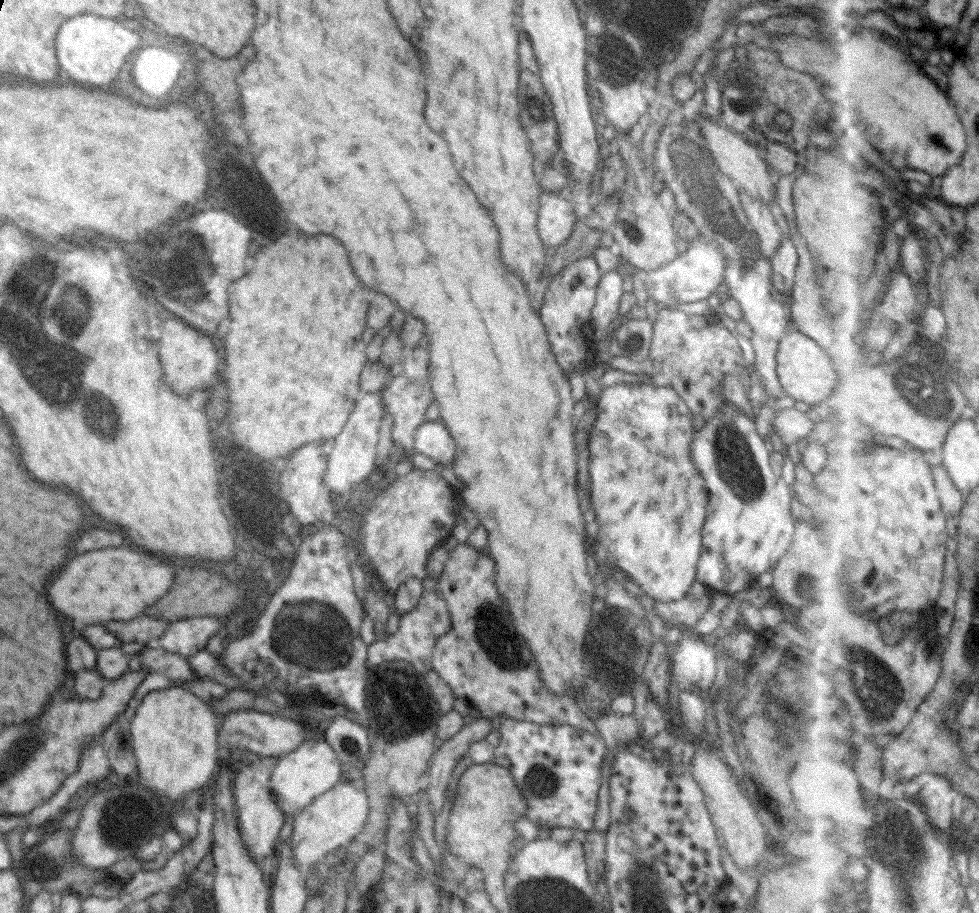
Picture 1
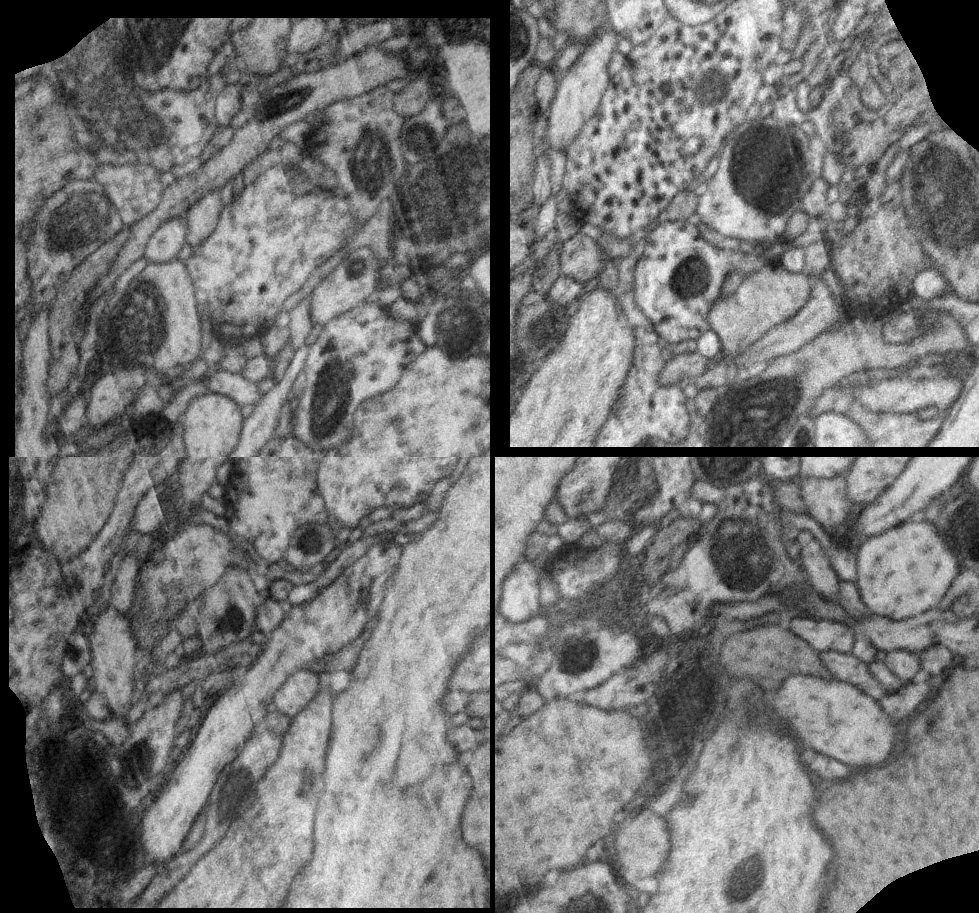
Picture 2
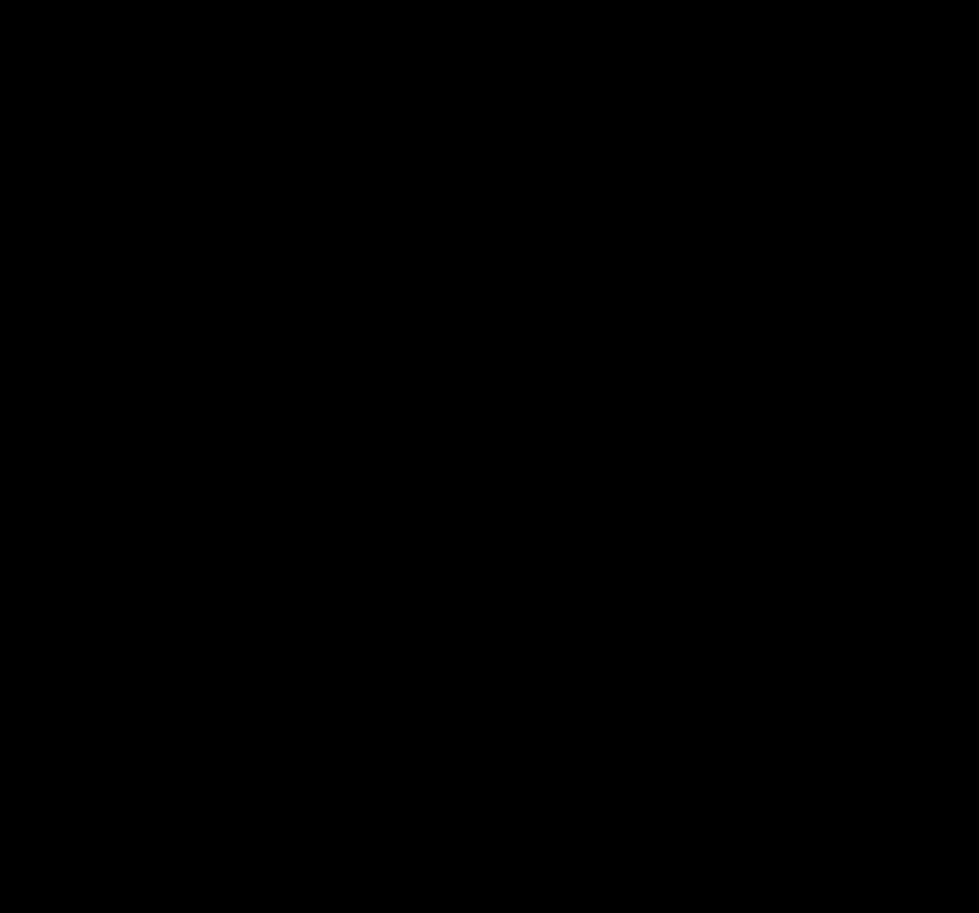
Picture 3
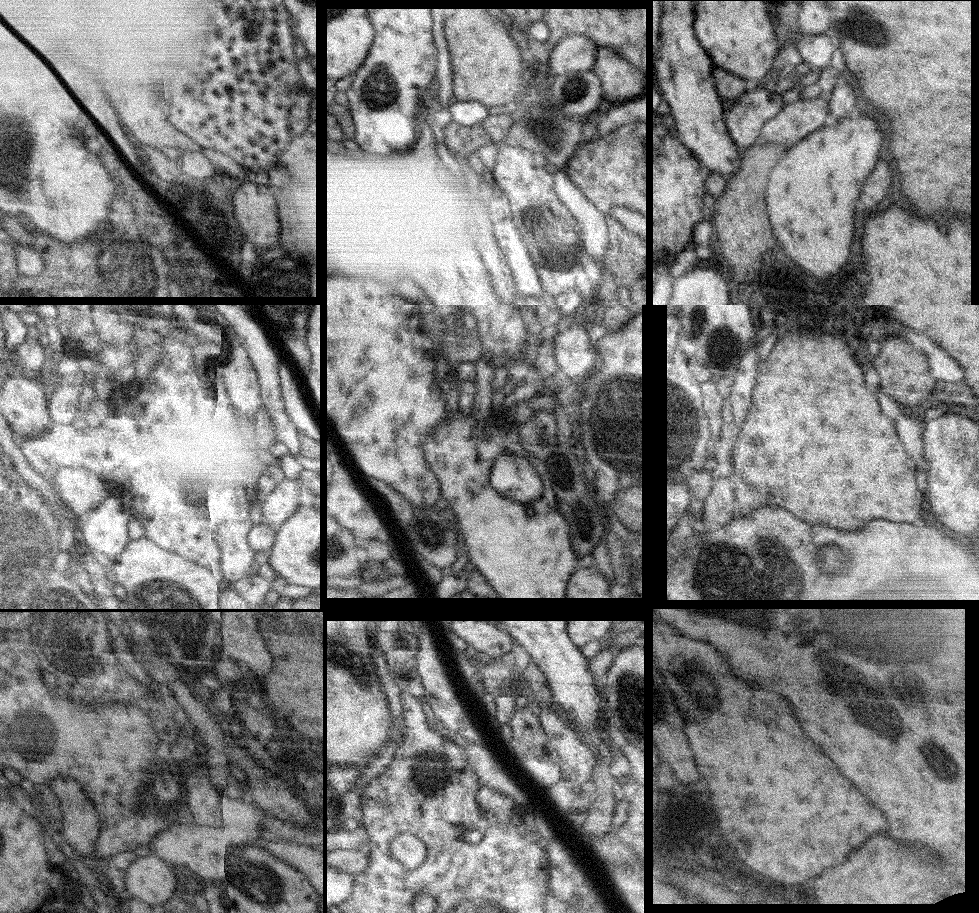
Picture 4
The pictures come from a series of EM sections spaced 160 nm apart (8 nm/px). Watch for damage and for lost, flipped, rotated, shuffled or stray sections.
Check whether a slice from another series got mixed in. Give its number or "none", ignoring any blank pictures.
none

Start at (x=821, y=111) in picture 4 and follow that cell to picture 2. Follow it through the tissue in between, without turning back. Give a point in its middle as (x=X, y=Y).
(x=844, y=668)

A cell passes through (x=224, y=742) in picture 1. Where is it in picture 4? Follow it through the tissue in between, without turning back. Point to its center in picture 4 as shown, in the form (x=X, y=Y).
(x=621, y=81)

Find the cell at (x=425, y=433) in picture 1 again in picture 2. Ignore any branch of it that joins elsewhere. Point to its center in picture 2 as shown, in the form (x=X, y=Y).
(x=520, y=601)

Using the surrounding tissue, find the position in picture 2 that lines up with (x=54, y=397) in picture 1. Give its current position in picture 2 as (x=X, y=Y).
(x=774, y=902)

